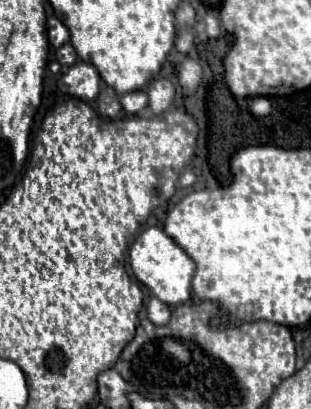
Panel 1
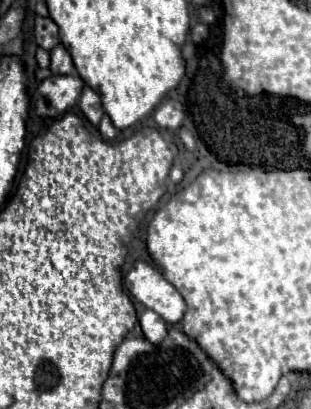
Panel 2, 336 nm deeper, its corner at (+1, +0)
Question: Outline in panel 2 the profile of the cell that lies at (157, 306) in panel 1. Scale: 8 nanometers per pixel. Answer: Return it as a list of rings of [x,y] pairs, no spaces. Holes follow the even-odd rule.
[[[146,309],[146,311],[142,313],[142,317],[140,317],[140,327],[142,327],[144,337],[146,337],[148,341],[152,341],[152,343],[160,343],[160,341],[166,337],[166,331],[168,331],[166,321],[164,321],[158,313],[154,313],[154,311],[150,311],[150,309]]]

